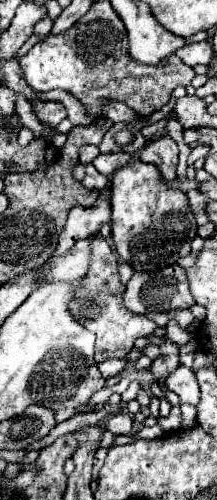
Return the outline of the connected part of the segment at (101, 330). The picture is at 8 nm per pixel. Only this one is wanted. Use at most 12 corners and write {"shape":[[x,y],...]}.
{"shape":[[91,241],[83,289],[69,303],[97,335],[95,361],[123,359],[157,325],[125,309],[115,249]]}

